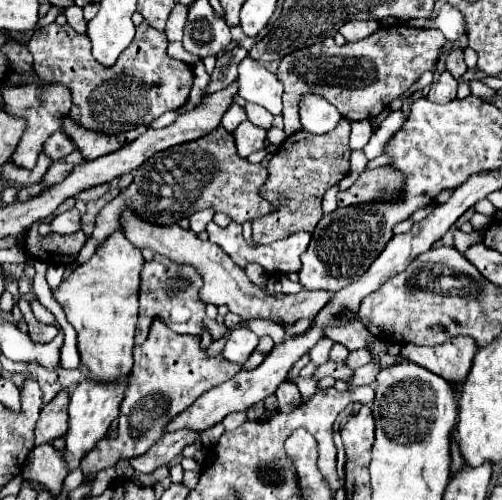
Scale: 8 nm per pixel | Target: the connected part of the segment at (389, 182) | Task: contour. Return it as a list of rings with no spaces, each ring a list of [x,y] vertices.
[[[389,166],[365,170],[349,190],[337,194],[337,204],[345,208],[373,202],[377,198],[381,198],[381,202],[393,202],[397,190],[401,190],[401,174],[397,174],[397,170],[389,170]]]

